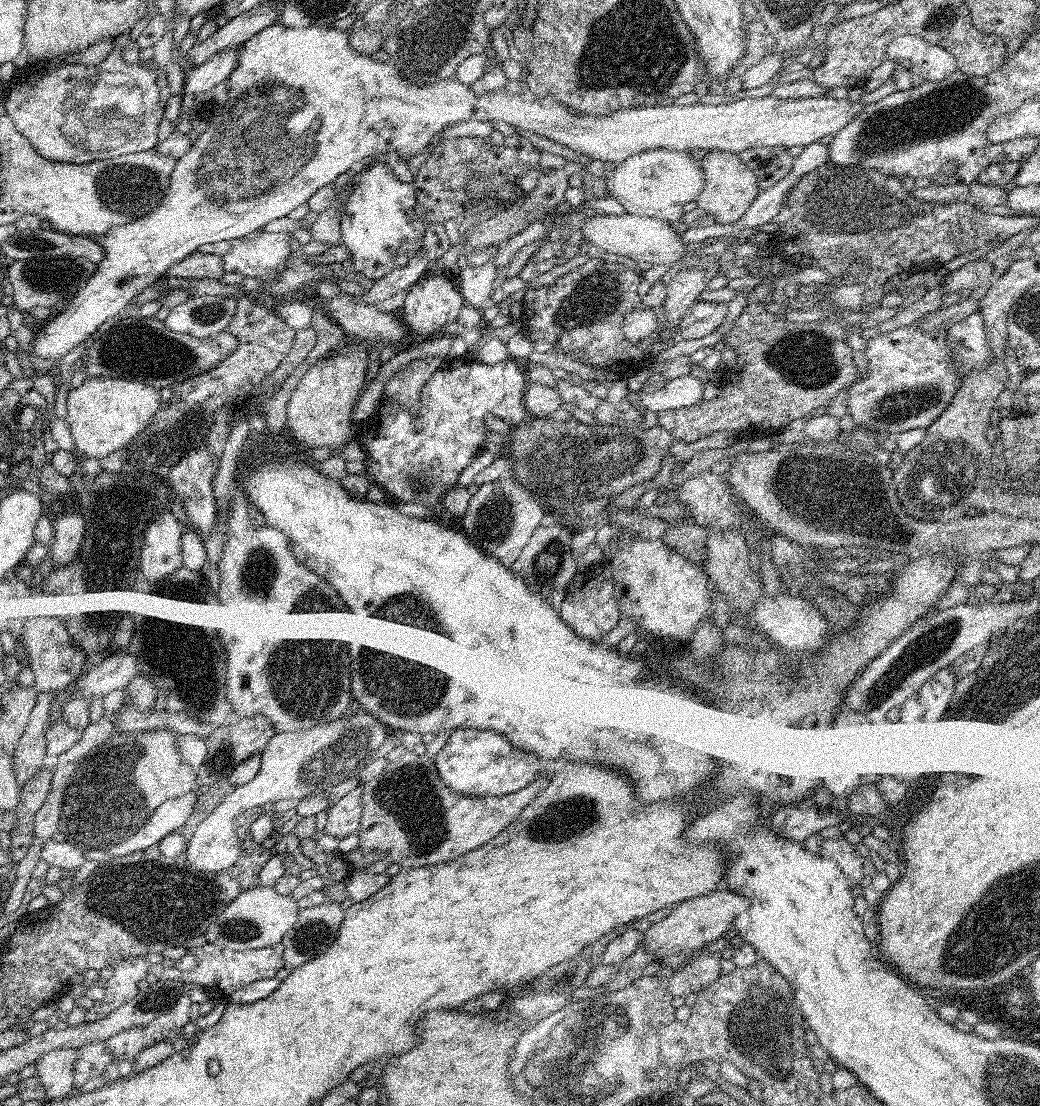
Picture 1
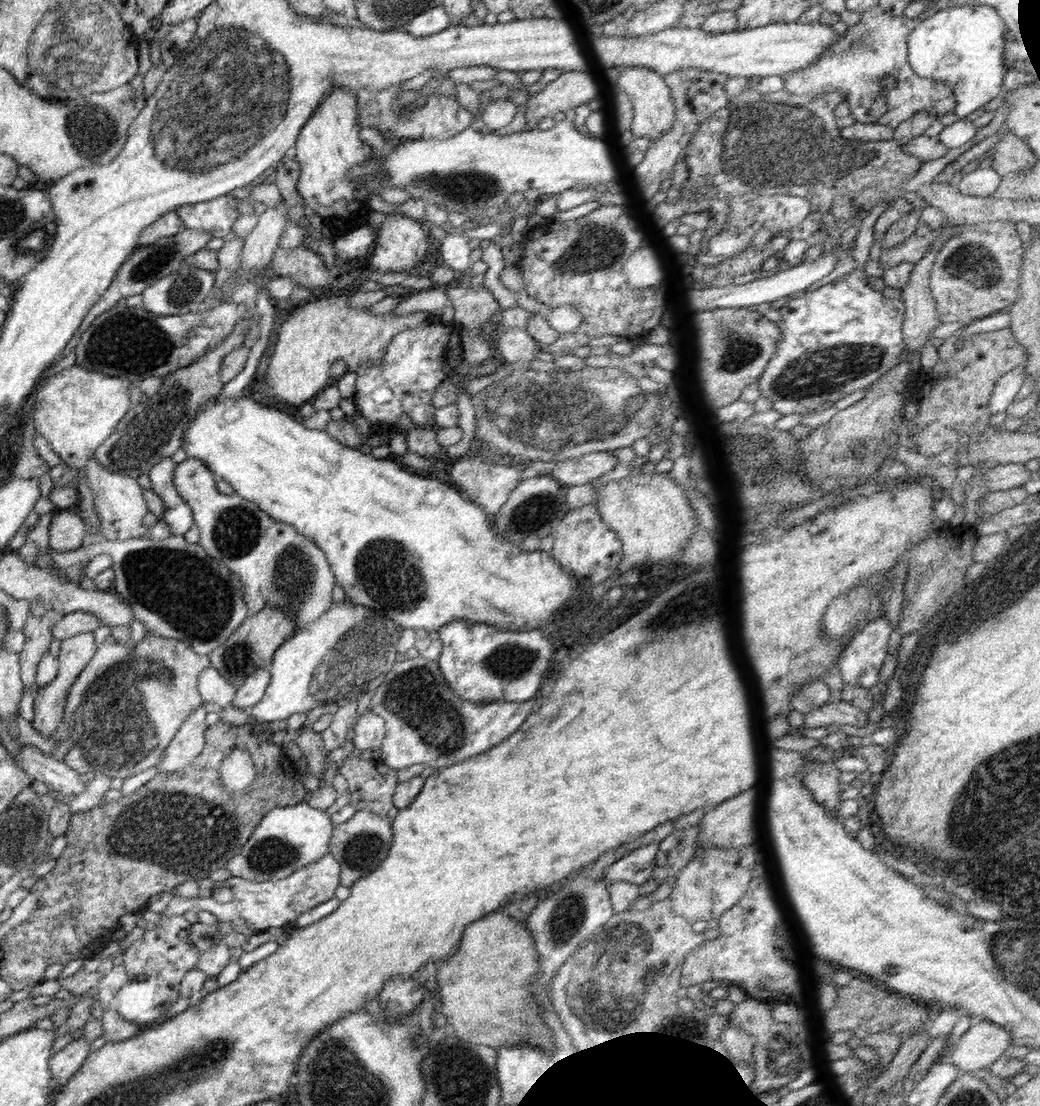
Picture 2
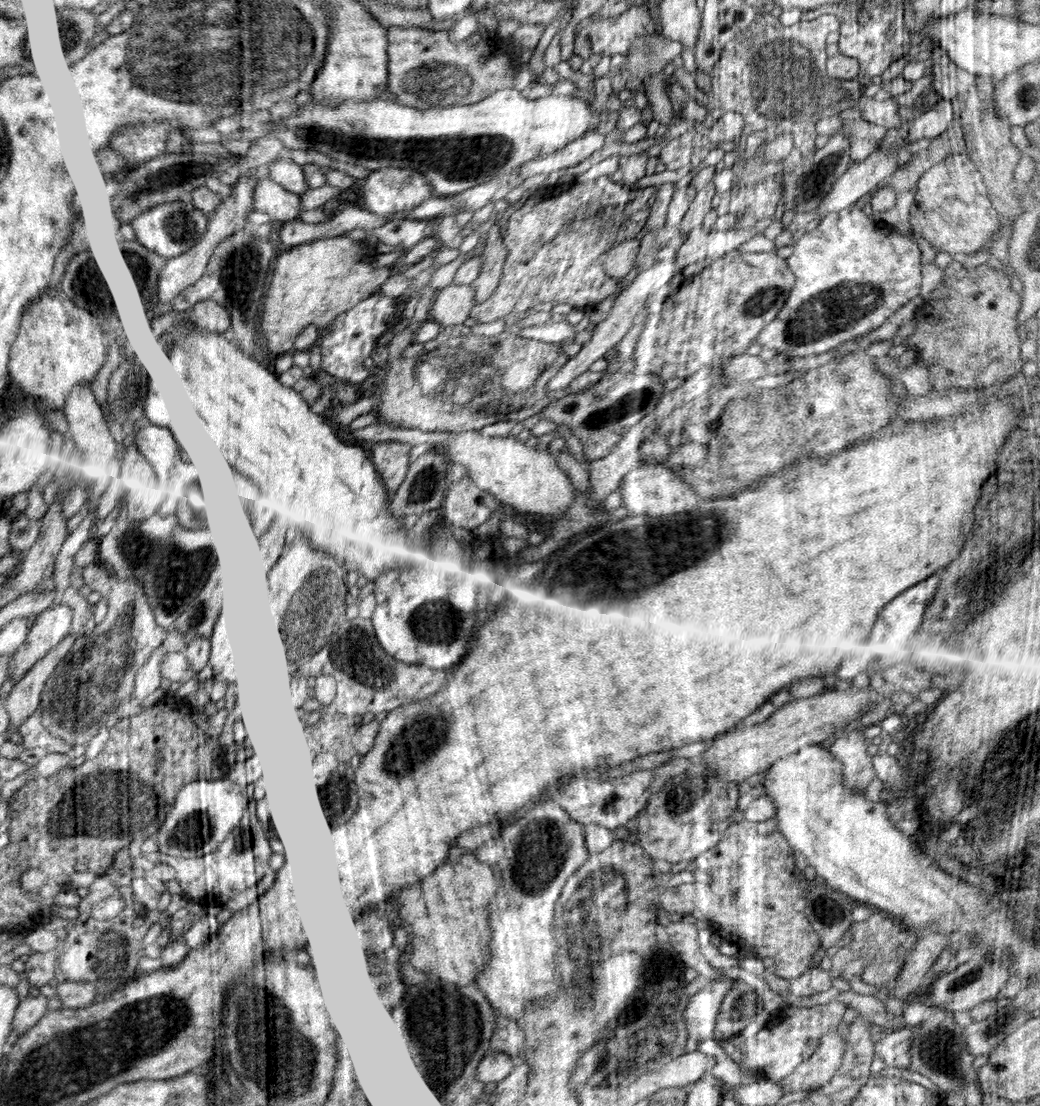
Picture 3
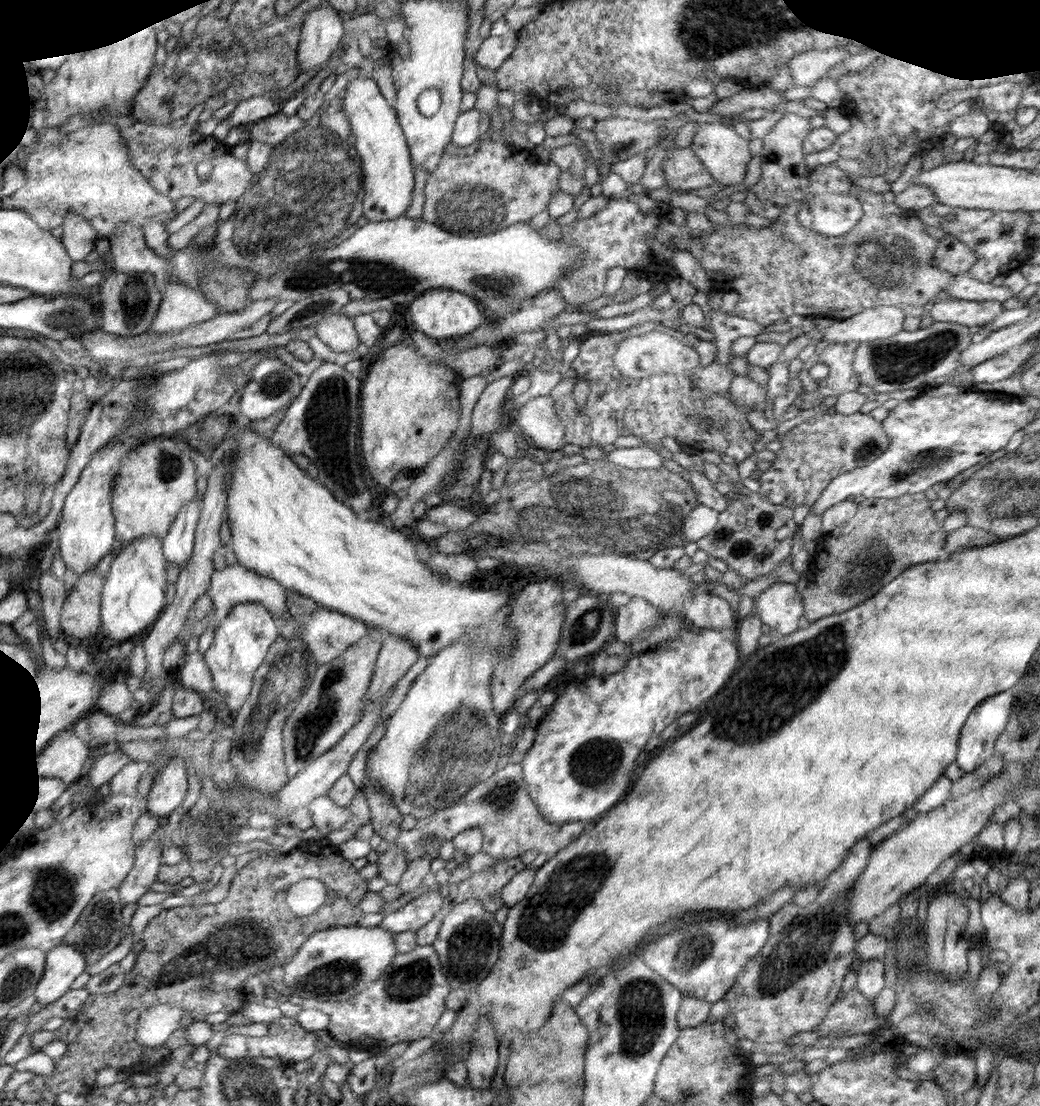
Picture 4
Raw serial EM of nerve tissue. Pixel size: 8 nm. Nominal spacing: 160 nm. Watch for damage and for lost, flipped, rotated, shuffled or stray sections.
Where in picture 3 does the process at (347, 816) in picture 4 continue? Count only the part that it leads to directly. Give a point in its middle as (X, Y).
(176, 667)

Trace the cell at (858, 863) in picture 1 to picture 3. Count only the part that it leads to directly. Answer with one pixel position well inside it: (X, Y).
(857, 766)

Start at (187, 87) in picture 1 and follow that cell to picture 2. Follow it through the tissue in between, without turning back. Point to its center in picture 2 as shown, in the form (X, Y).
(187, 5)

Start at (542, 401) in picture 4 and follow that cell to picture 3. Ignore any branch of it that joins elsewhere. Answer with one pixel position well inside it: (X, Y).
(453, 305)

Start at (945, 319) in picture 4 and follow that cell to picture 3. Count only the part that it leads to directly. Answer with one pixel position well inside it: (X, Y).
(863, 139)

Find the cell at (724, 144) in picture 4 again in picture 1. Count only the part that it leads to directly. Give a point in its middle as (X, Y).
(731, 191)

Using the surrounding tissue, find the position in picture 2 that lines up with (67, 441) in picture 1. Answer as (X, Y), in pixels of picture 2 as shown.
(47, 452)

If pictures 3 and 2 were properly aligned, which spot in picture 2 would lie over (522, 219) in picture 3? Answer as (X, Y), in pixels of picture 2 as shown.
(539, 251)

